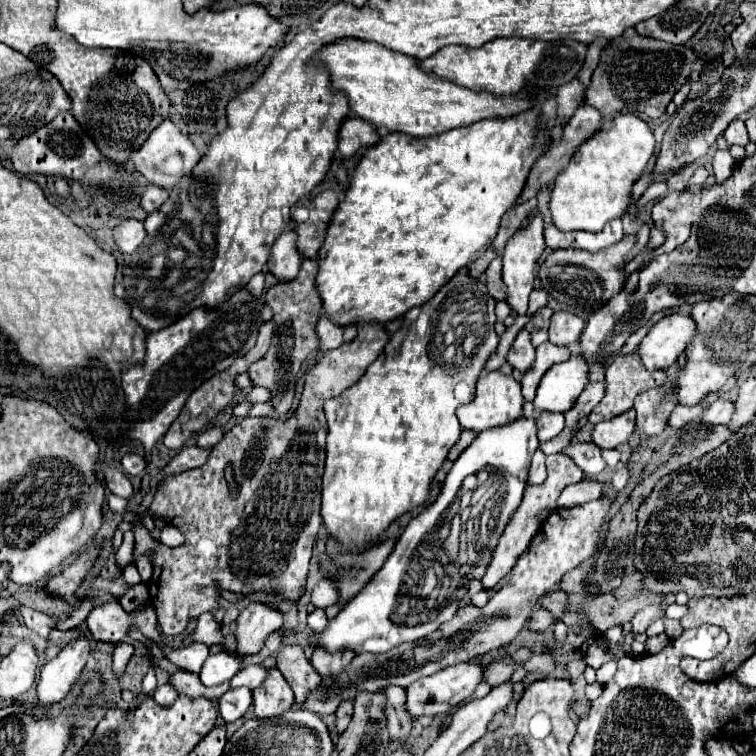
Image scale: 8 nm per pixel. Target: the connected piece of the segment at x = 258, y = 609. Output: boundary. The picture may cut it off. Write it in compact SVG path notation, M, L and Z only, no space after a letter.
M252 603L236 619L236 655L254 655L264 647L270 633L282 627L284 615L268 605Z

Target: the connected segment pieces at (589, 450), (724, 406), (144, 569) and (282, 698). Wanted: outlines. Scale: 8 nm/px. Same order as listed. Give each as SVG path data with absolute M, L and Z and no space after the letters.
M584 441L570 443L568 447L562 449L562 453L568 455L588 477L596 477L606 467L600 449L590 441L586 441L586 443Z
M716 399L706 407L706 411L702 415L702 423L712 425L712 427L726 425L726 419L732 415L732 409L734 409L734 403L724 401L724 399Z
M144 553L144 555L140 555L140 557L136 559L136 567L138 567L138 571L140 571L142 581L148 581L148 579L152 577L152 559L150 559L148 553Z
M272 667L268 671L266 681L252 691L252 705L254 705L254 715L258 719L278 717L294 705L294 693L290 691L286 679L278 675L276 667Z

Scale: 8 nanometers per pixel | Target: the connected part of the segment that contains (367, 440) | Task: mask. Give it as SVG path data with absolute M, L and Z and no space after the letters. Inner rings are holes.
M462 283L462 287L454 287L452 291L458 293L440 293L444 297L442 305L436 305L436 309L430 303L408 311L402 327L388 339L384 353L368 367L364 377L342 395L324 403L328 439L322 483L322 519L328 535L342 541L348 549L360 549L362 543L376 541L396 517L426 501L430 481L446 461L450 447L458 441L462 431L456 409L474 399L476 379L498 345L498 335L494 331L496 299L490 293L472 293L470 283ZM420 313L430 315L424 337L416 335L416 319Z

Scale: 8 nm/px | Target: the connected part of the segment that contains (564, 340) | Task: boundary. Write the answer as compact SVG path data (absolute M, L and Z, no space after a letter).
M556 311L550 319L548 329L548 341L558 347L572 347L580 341L580 335L584 331L586 323L568 311Z

